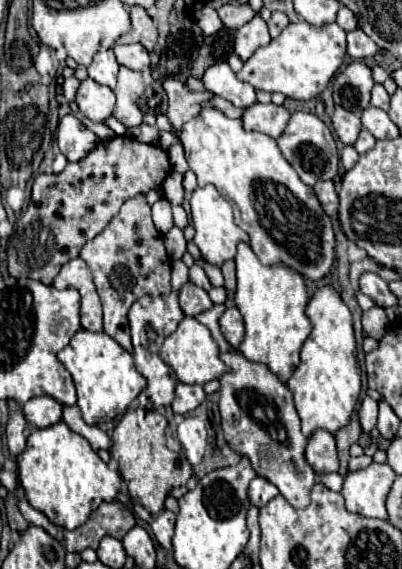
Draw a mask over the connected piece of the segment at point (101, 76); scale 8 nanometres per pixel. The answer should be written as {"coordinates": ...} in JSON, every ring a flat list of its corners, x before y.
{"coordinates":[[108,48,106,52,98,52,98,56,94,56,94,62,88,66,88,76,100,84,114,88,118,68,120,68,120,64,116,62,112,48]]}

